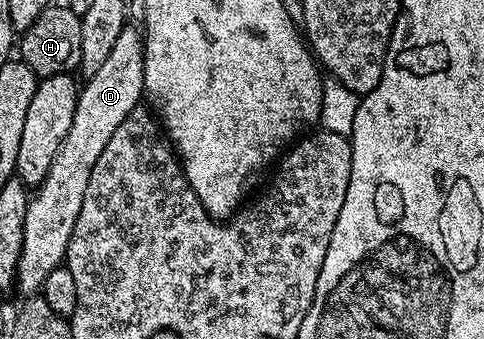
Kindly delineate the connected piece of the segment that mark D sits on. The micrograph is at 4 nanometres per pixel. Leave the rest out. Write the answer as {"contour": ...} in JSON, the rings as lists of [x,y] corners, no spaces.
{"contour":[[[126,27],[114,42],[106,63],[83,82],[76,98],[74,123],[70,123],[70,131],[66,131],[66,139],[54,157],[46,179],[31,194],[22,227],[22,251],[16,272],[19,292],[39,294],[48,276],[59,265],[61,268],[65,264],[70,235],[74,223],[78,223],[78,211],[82,211],[86,183],[90,183],[90,171],[94,171],[98,155],[102,155],[106,143],[110,143],[110,135],[118,131],[118,123],[138,108],[144,96],[144,39],[139,28]]]}

